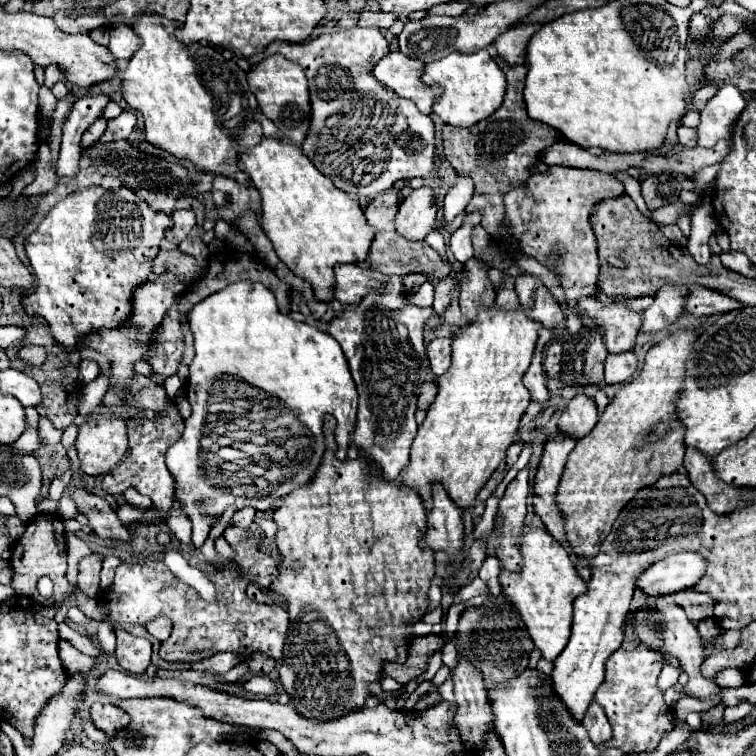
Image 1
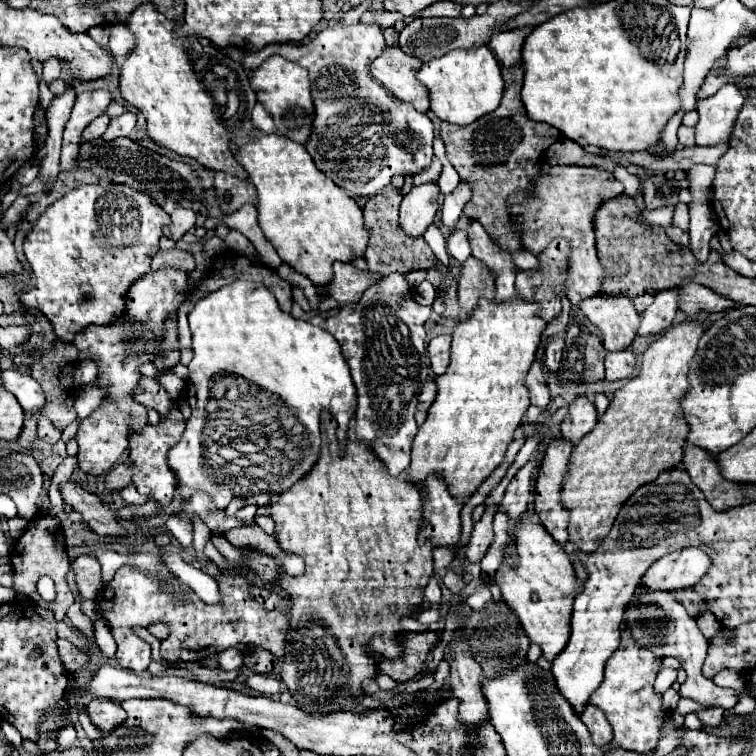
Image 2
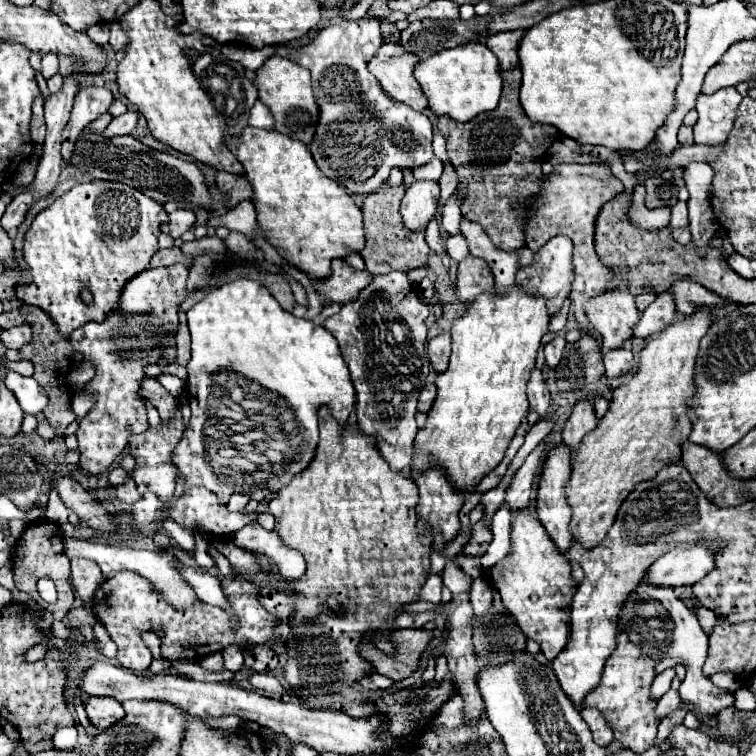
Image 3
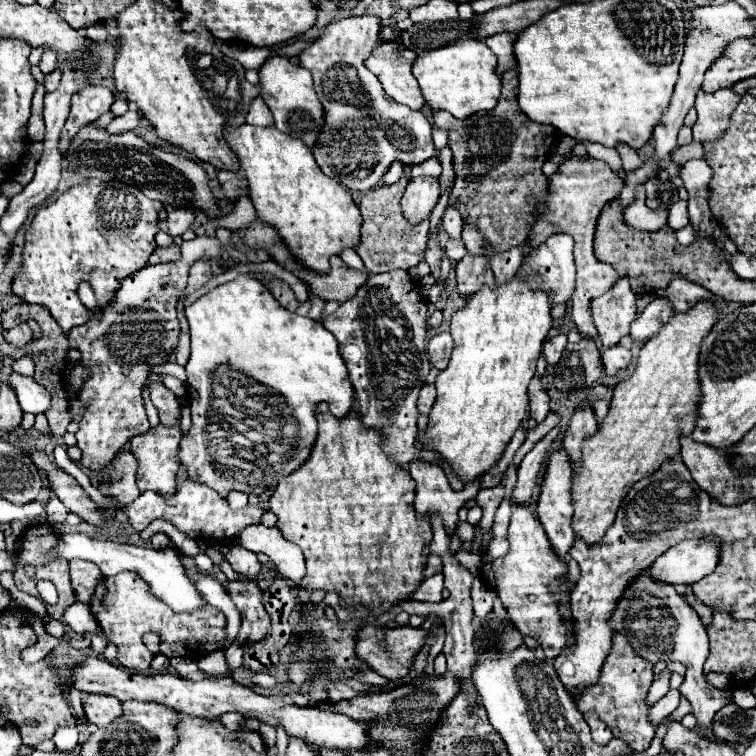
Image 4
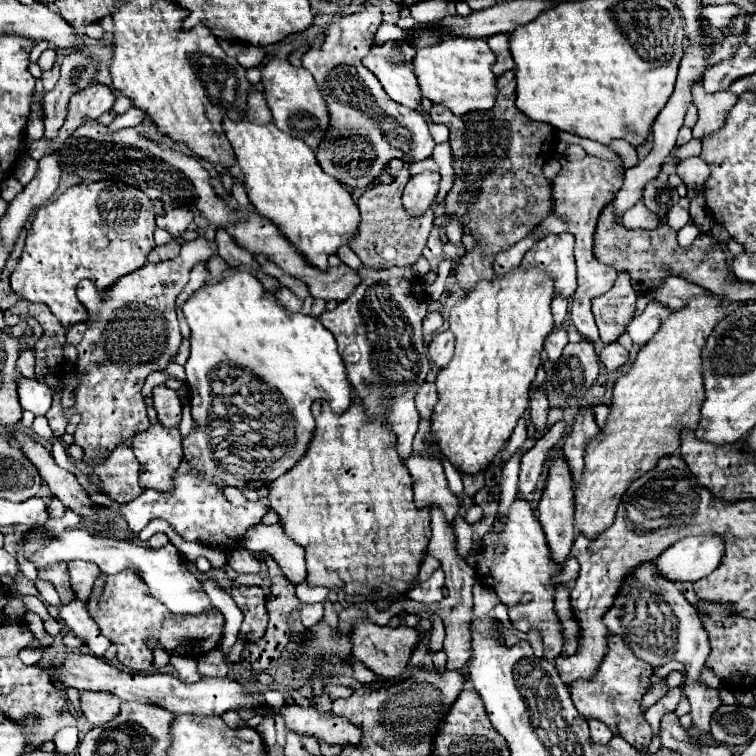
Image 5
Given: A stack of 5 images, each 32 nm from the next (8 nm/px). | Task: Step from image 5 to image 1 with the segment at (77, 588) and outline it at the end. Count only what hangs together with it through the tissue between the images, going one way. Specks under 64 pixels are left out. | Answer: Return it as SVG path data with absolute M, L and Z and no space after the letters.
M90 554L78 562L78 588L88 596L96 598L100 590L100 568L102 560L98 554Z

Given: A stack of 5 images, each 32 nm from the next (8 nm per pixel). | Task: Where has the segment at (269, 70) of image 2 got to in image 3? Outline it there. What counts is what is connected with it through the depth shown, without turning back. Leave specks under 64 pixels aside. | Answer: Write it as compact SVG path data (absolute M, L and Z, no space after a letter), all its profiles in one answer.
M270 56L258 70L256 70L256 88L260 100L270 108L276 130L284 132L290 138L296 138L304 142L306 146L312 144L312 136L316 134L316 124L320 120L320 108L316 104L314 92L312 92L312 80L310 72L296 62L282 58L282 56Z

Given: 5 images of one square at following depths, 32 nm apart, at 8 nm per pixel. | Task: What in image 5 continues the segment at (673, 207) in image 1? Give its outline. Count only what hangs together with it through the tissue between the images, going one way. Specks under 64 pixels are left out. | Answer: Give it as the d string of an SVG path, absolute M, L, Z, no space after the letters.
M640 200L636 206L632 206L628 212L624 212L620 222L624 228L632 228L632 230L634 228L648 228L650 230L650 228L656 228L660 224L660 216L648 212Z

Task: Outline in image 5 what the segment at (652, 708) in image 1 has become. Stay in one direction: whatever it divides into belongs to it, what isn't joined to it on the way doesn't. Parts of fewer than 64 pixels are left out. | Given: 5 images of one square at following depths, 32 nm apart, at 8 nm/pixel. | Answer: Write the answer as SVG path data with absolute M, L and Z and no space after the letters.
M610 634L608 650L596 670L596 676L590 680L574 680L570 684L572 702L584 718L596 718L604 722L614 732L614 736L622 736L634 748L648 746L652 740L652 728L644 720L644 708L640 706L640 700L646 688L650 686L650 676L652 666L634 658L624 640L620 640L620 636Z

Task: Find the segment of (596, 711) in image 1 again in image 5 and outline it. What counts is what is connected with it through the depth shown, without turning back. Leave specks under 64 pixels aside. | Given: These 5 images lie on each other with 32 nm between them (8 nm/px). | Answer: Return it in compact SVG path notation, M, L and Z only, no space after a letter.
M588 720L588 724L590 724L590 738L592 738L596 744L608 744L610 738L614 736L614 734L608 730L608 726L606 726L604 722L600 722L600 720Z

